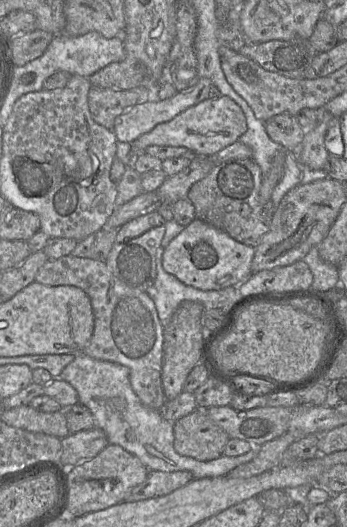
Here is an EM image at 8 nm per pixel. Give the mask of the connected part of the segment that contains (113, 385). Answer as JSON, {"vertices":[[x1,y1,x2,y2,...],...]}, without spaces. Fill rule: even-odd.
{"vertices":[[84,353,73,355,74,360,64,368,58,378,75,388,79,403,91,411,95,428,106,434,109,444,118,445,136,456,148,471,187,471,194,479,223,477,255,457,256,448,236,457,222,455,210,461,198,461,178,454,174,449,174,424,164,419,160,410,148,408,141,403,132,389,127,367,96,360]]}

